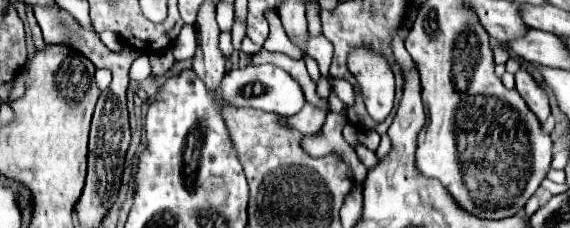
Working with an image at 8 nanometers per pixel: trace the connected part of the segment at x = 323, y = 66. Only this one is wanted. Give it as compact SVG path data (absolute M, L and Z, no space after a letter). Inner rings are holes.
M308 32L306 40L304 40L304 50L308 52L308 56L312 56L318 62L320 72L328 72L330 60L332 60L332 44L322 34L320 36L312 36Z

